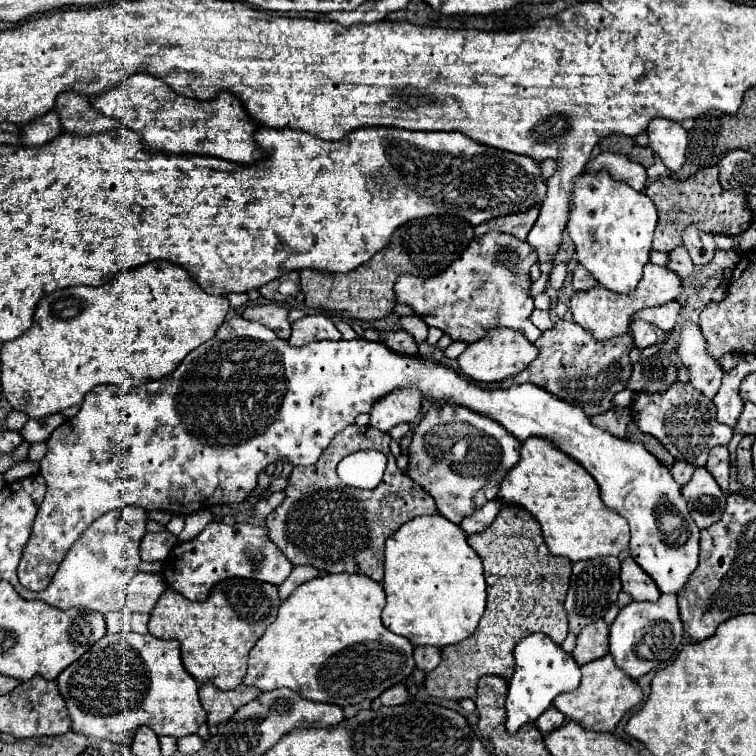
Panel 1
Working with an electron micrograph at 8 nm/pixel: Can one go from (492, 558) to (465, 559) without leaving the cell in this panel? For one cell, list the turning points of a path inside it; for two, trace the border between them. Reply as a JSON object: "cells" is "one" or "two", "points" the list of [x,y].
{"cells":"two","points":[[464,639],[470,637],[476,630],[484,614],[487,599],[487,583],[482,559],[468,545],[467,536]]}

